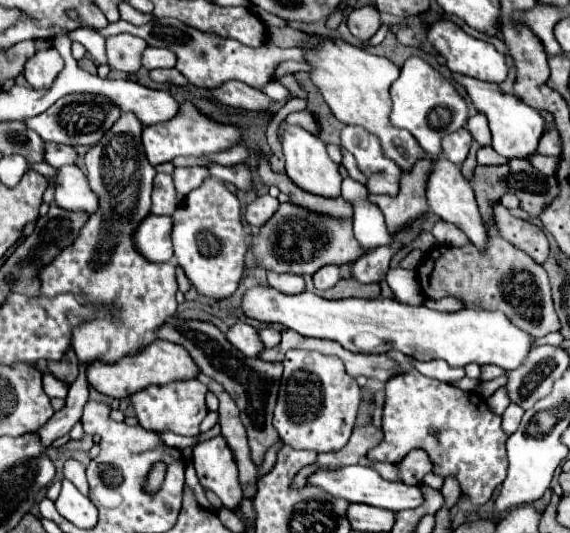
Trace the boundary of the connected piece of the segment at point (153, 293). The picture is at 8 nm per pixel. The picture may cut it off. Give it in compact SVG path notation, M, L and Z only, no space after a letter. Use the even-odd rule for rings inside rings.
M128 112L122 114L106 132L106 136L86 152L86 176L92 192L98 196L98 210L84 224L76 240L40 272L42 296L54 298L70 292L80 304L96 306L94 316L72 330L72 348L80 360L80 376L74 384L70 384L66 406L36 432L46 448L56 438L68 434L76 422L80 422L82 408L88 402L86 362L114 362L126 354L138 352L138 348L142 348L154 336L154 330L176 314L176 264L150 262L134 244L136 228L150 214L152 178L156 176L154 166L146 160L140 136L142 122Z

